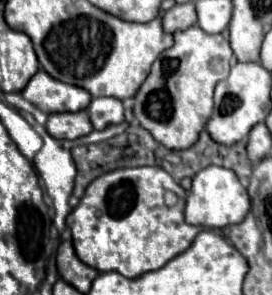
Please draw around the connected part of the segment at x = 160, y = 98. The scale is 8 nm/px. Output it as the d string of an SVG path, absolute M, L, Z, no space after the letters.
M197 25L189 27L187 31L175 33L173 41L175 41L173 47L169 47L167 51L163 51L163 55L159 55L159 59L151 67L149 77L139 87L133 103L133 115L139 121L139 125L147 129L153 135L153 139L159 141L163 147L189 149L197 141L199 133L203 131L205 121L209 121L209 113L213 111L213 89L217 81L229 75L233 51L229 49L229 43L223 35L209 35L197 29Z

